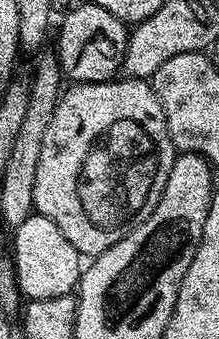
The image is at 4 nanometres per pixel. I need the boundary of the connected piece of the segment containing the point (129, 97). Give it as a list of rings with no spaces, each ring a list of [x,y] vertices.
[[[113,78],[93,84],[73,83],[68,87],[63,89],[54,110],[54,118],[50,118],[50,126],[46,126],[46,134],[42,138],[42,152],[38,154],[38,174],[34,174],[32,207],[39,215],[50,218],[50,222],[54,222],[58,230],[62,230],[62,235],[68,239],[70,246],[74,246],[74,250],[80,252],[81,257],[95,258],[103,254],[114,239],[104,232],[99,232],[89,219],[84,218],[84,212],[80,212],[80,205],[75,197],[77,168],[82,166],[86,158],[86,150],[92,137],[118,118],[130,118],[130,121],[136,122],[138,126],[154,129],[158,142],[161,143],[160,167],[163,170],[163,184],[170,174],[170,166],[174,166],[178,151],[168,136],[162,102],[148,80]]]

